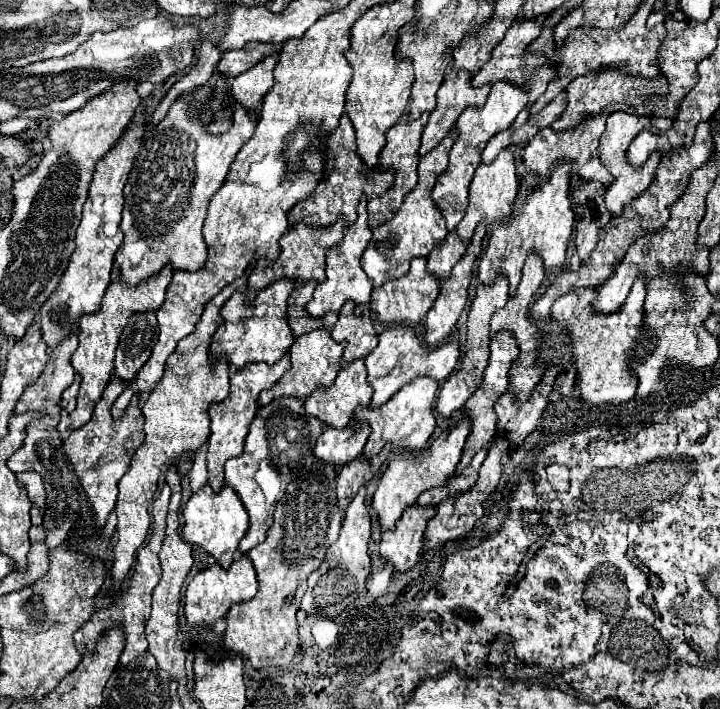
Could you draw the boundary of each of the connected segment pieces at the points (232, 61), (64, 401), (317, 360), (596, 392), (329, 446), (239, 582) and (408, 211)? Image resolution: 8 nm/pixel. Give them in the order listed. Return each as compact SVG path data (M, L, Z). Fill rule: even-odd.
M249 42L239 50L227 50L217 68L225 74L229 74L231 78L243 74L245 70L249 70L251 66L255 66L255 62L261 62L265 56L273 56L277 54L279 48L275 44L265 44L265 42Z
M75 376L73 384L71 384L63 394L61 394L61 402L59 402L59 406L61 406L63 410L67 410L67 412L73 412L73 410L75 410L75 398L77 398L79 382L81 382L81 378L79 378L79 376Z
M313 330L309 334L299 336L293 342L293 346L289 348L289 356L291 356L291 368L281 376L281 380L271 390L265 390L259 394L259 400L257 400L259 406L267 406L269 402L273 402L275 398L281 398L281 396L295 396L299 400L305 400L317 388L329 388L341 370L343 344L337 344L329 336L327 330Z
M637 278L627 296L623 308L615 314L601 314L591 308L595 290L579 290L577 294L567 294L559 298L551 308L551 318L555 318L571 338L567 344L571 352L571 362L577 374L577 388L581 400L589 406L619 406L633 400L637 390L637 378L627 370L627 354L643 340L643 300L645 282Z
M363 422L361 430L353 430L351 426L343 430L331 430L325 428L323 434L317 438L315 446L315 458L333 464L333 468L339 472L347 462L353 462L353 458L359 458L363 454L363 446L369 436L369 426Z
M241 556L231 564L229 570L223 570L219 564L199 572L189 584L185 594L185 618L189 626L213 626L215 620L223 618L233 604L247 602L257 592L255 568L247 556Z
M451 130L441 140L441 144L437 148L433 148L429 154L425 154L419 160L419 168L417 168L419 182L417 182L417 186L405 196L405 200L403 200L401 208L395 212L393 220L373 228L373 238L367 246L367 250L363 252L363 256L361 256L361 266L363 266L365 274L371 278L373 286L383 286L389 280L395 280L395 278L407 274L409 262L413 258L417 258L417 256L427 258L427 254L435 246L443 244L443 238L447 234L445 218L435 208L435 204L431 200L431 190L433 190L433 184L435 184L439 172L443 172L447 168L447 162L449 162L447 156L449 156L449 150L451 150L453 142L455 142L455 130Z

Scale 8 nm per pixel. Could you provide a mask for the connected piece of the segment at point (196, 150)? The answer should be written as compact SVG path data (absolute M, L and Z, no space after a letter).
M205 84L199 90L177 98L169 108L169 114L151 130L135 156L125 184L121 220L125 238L115 254L115 266L121 282L127 286L139 286L147 278L159 274L163 266L193 272L207 260L207 244L201 236L207 204L221 188L235 154L251 138L257 120L257 116L245 112L241 104L231 102L233 128L219 136L207 134L205 124L213 118L207 106L209 96L211 86Z

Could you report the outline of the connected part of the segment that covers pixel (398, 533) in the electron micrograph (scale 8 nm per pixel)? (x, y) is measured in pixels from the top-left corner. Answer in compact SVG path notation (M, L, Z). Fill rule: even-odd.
M409 506L393 532L383 532L381 556L397 572L409 572L417 560L423 546L423 530L427 520L435 514L435 506Z

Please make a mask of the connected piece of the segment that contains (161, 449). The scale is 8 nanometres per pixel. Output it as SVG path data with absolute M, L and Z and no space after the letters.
M247 274L239 280L235 280L233 284L229 284L227 288L223 288L205 306L203 316L197 322L197 330L177 344L175 352L165 362L165 372L163 372L163 378L159 380L159 384L155 386L155 394L151 394L147 398L147 402L143 404L141 412L145 416L145 442L133 454L129 472L125 472L125 476L119 480L119 486L117 486L119 488L119 498L117 498L117 506L115 506L117 542L111 546L111 554L113 554L111 594L119 592L123 580L127 578L127 574L133 566L137 548L147 538L149 504L157 492L161 468L165 464L167 466L177 464L181 456L197 456L197 452L203 448L203 444L209 438L207 408L211 404L223 402L229 396L229 374L227 374L229 366L227 366L227 362L221 360L221 362L217 362L217 366L211 366L207 356L209 356L211 336L215 334L219 320L221 320L221 314L219 314L221 306L225 304L225 300L231 298L231 294L237 288L245 286L245 282L247 282Z

